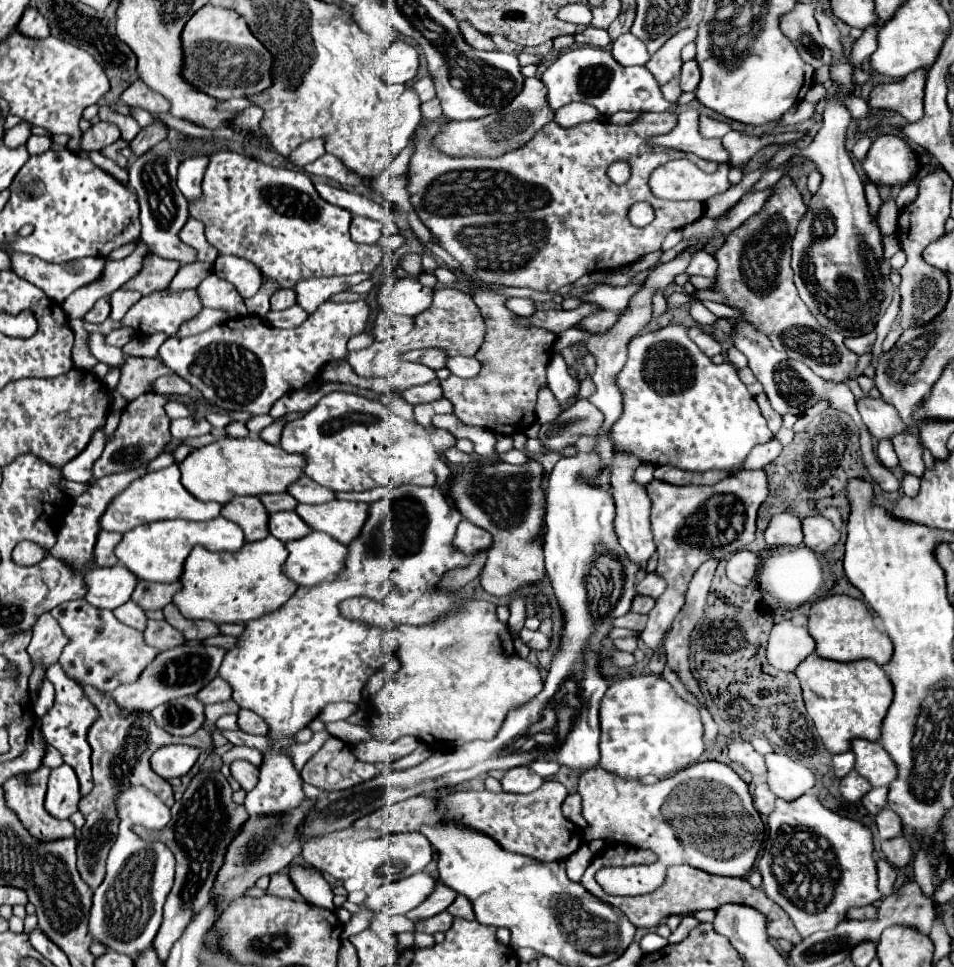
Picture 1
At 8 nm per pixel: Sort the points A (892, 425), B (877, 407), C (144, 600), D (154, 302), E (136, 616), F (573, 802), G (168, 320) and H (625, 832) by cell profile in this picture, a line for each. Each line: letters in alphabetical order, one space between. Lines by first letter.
A B
C
D G
E
F
H

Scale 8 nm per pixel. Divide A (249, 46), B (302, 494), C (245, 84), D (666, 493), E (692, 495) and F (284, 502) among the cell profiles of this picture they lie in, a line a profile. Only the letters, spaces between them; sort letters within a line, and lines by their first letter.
A C
B
D E
F

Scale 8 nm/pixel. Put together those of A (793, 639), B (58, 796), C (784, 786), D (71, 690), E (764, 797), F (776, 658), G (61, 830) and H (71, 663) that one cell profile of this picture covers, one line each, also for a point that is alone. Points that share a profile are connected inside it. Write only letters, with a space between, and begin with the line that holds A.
A F
B
C
D
E
G
H

